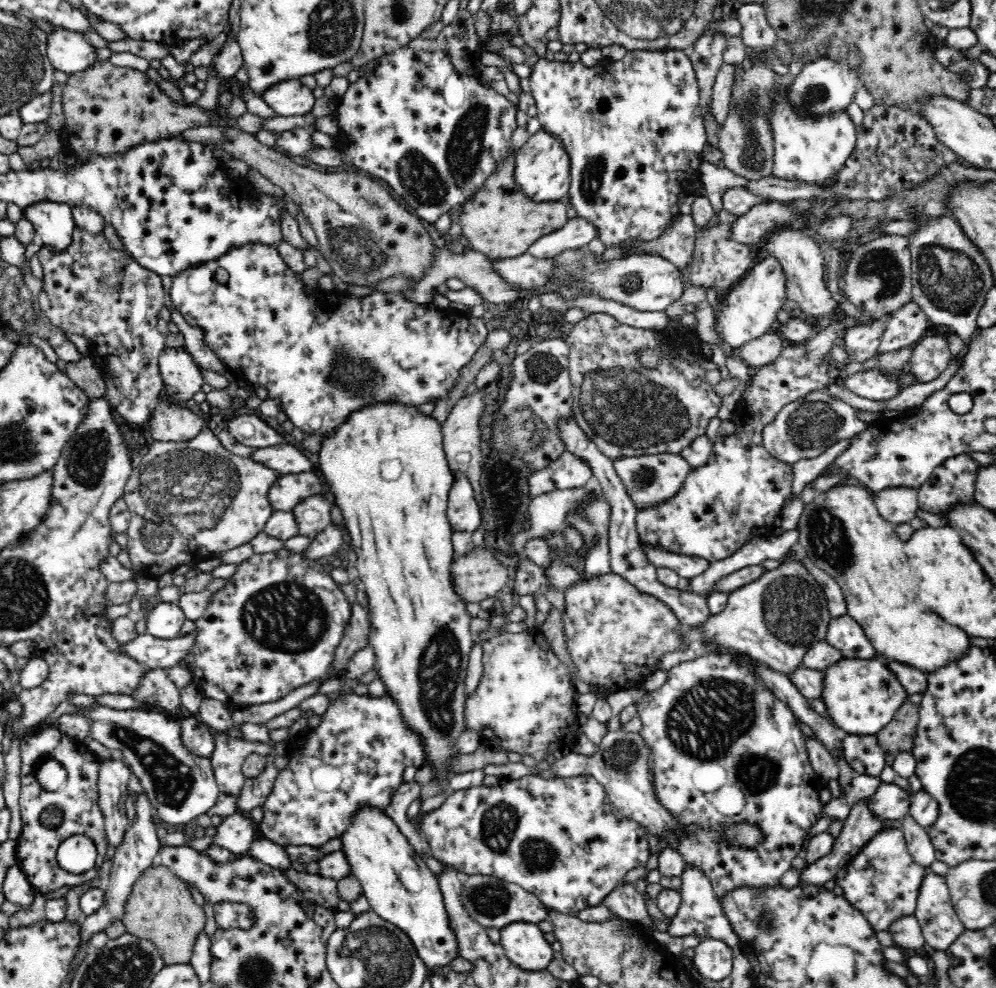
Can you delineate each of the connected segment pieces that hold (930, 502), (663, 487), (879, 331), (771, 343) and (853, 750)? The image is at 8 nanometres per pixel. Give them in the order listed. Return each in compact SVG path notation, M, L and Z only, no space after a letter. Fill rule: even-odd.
M966 454L948 458L918 489L919 508L940 517L954 505L974 502L978 470L980 464Z
M672 453L625 457L614 461L613 466L638 510L646 510L658 503L672 500L693 470L680 454Z
M871 319L868 324L855 322L846 330L843 349L848 354L850 364L862 364L878 356L879 342L884 332L884 325L879 320Z
M775 331L749 340L743 347L737 348L737 355L746 361L753 370L774 362L787 343Z
M843 735L841 738L843 756L855 774L880 777L884 770L886 753L878 744L875 735Z

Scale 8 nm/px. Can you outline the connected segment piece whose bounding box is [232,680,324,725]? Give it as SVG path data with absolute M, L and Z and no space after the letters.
M314 680L314 682L297 688L295 691L290 692L288 696L284 696L284 698L276 702L240 707L232 714L233 722L236 725L240 725L243 722L262 724L268 719L274 718L276 715L297 708L298 704L302 702L302 699L316 695L318 687L323 683L324 680Z

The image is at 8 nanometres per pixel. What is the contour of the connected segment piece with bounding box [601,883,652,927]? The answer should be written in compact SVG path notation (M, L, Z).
M620 883L601 900L601 904L609 908L612 914L617 914L623 920L648 924L648 927L652 925L644 898L641 893L636 891L636 883Z

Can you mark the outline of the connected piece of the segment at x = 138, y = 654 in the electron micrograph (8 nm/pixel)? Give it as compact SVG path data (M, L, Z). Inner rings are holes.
M195 631L193 635L171 639L161 639L146 632L129 642L122 643L119 650L147 667L168 669L177 665L191 652L194 641Z

